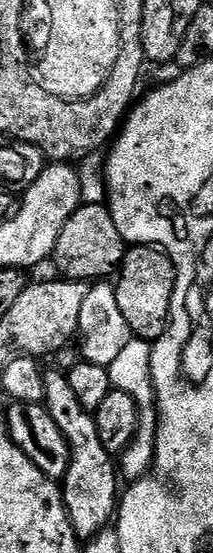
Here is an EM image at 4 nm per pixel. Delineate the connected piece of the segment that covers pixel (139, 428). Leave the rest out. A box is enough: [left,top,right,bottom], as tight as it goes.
[108,338,156,481]

